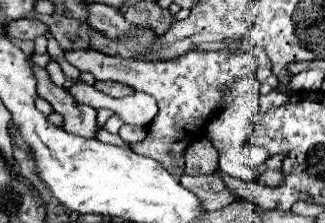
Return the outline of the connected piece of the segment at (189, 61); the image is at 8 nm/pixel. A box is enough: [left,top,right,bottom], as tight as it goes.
[66,48,258,178]

